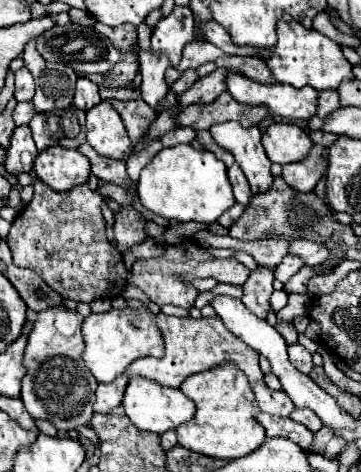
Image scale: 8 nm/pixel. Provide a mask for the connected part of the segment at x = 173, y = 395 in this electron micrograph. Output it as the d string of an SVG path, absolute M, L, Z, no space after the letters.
M133 377L127 385L125 391L125 399L123 399L123 407L127 411L127 417L131 419L131 423L141 429L141 431L151 431L151 433L165 433L169 429L177 429L179 425L191 421L191 417L195 415L195 403L183 395L179 389L173 387L163 387L147 377Z

